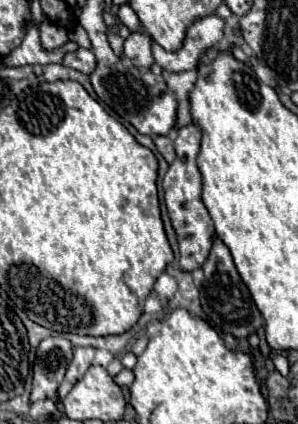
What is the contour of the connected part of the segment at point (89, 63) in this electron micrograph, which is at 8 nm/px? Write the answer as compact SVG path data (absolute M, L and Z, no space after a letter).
M79 48L77 52L65 54L63 64L65 64L65 66L71 66L71 68L83 72L83 74L93 74L95 68L97 68L95 54L93 54L91 50L85 50L85 48Z

